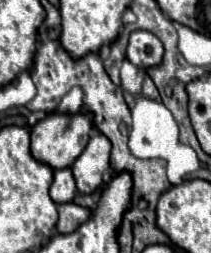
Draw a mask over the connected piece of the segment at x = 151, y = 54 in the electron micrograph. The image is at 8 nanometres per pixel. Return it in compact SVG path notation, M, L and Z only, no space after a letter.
M133 31L127 45L127 59L141 67L149 69L161 63L163 57L163 43L149 31Z

